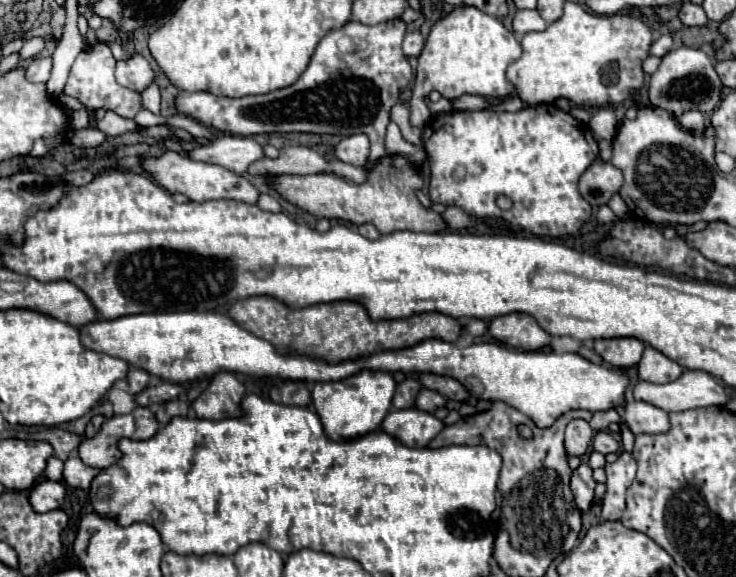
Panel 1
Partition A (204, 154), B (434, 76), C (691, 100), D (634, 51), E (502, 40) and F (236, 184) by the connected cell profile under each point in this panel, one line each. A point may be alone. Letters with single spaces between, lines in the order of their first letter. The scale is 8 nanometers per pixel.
A
B E
C
D
F

